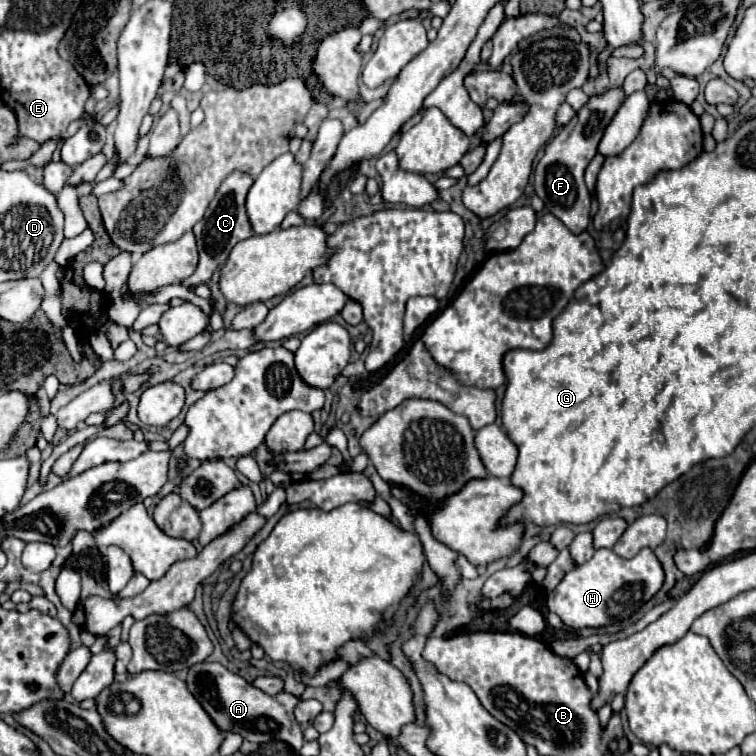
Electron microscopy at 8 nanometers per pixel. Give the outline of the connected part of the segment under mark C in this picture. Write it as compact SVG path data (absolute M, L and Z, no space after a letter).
M234 171L232 175L228 175L220 189L216 191L216 197L212 199L210 207L206 209L204 217L194 225L194 235L196 235L196 241L198 241L198 249L200 249L200 263L198 263L198 269L194 271L194 275L190 275L186 281L182 281L182 285L200 285L200 283L208 283L212 273L216 269L222 267L222 263L226 263L232 247L248 237L254 235L252 227L250 227L250 219L246 215L246 193L250 191L254 179L246 173L240 173L240 171Z

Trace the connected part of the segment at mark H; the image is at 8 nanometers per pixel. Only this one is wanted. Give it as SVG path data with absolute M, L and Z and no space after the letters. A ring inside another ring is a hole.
M598 549L590 561L564 575L558 587L548 593L546 607L572 629L606 627L620 619L630 619L662 585L664 569L650 549L642 549L632 559L622 559L612 549Z

